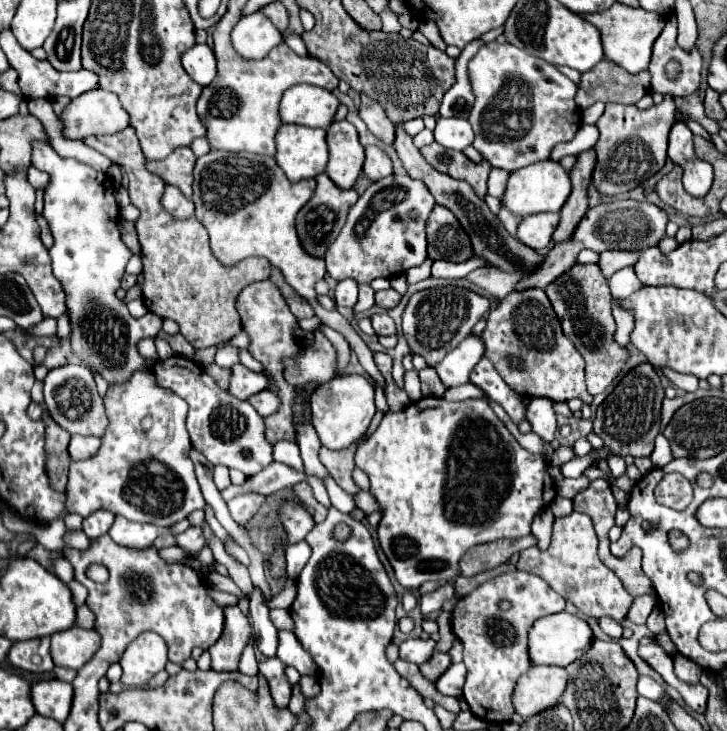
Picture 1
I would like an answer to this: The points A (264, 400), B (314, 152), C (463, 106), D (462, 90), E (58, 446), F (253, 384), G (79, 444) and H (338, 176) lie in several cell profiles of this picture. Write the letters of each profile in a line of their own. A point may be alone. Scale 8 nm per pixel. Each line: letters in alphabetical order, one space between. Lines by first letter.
A
B
C D
E
F
G
H

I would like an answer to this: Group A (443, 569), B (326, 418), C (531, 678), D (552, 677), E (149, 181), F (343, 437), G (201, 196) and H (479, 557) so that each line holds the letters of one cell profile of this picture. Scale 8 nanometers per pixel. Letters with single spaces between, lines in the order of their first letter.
A
B F
C D
E
G
H

